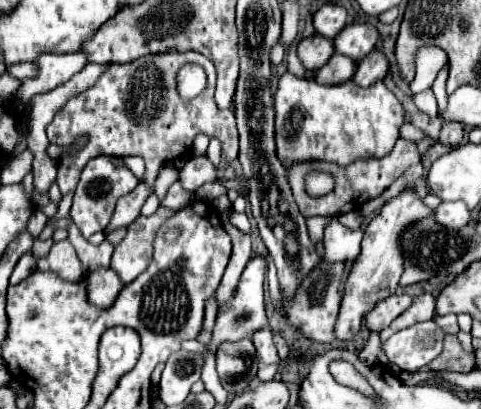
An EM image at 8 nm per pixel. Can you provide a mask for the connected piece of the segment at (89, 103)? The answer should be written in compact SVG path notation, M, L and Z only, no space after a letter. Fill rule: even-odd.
M197 51L185 53L163 53L163 55L147 55L139 57L127 65L109 65L107 71L95 81L93 87L75 95L61 107L53 121L47 125L47 137L53 145L73 145L79 137L87 137L83 149L65 151L59 161L57 185L61 191L73 191L77 187L79 175L87 161L109 155L109 157L125 157L139 155L145 159L145 175L141 183L145 183L151 191L155 191L155 179L161 165L179 159L185 155L193 139L199 133L205 133L209 139L221 141L221 161L233 163L237 159L237 127L235 115L217 109L213 101L215 93L215 65ZM197 63L207 73L207 87L195 99L183 99L177 91L177 73L183 65Z

